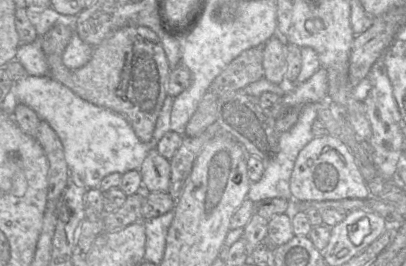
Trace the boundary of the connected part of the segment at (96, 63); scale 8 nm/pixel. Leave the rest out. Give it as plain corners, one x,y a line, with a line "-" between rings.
57,24
43,36
42,49
46,55
49,75
71,89
83,100
111,110
124,117
140,141
148,143
153,136
156,122
167,96
168,77
171,69
159,36
149,27
127,25
108,36
94,48
90,60
77,70
69,70
62,61
62,53
74,34
71,28

